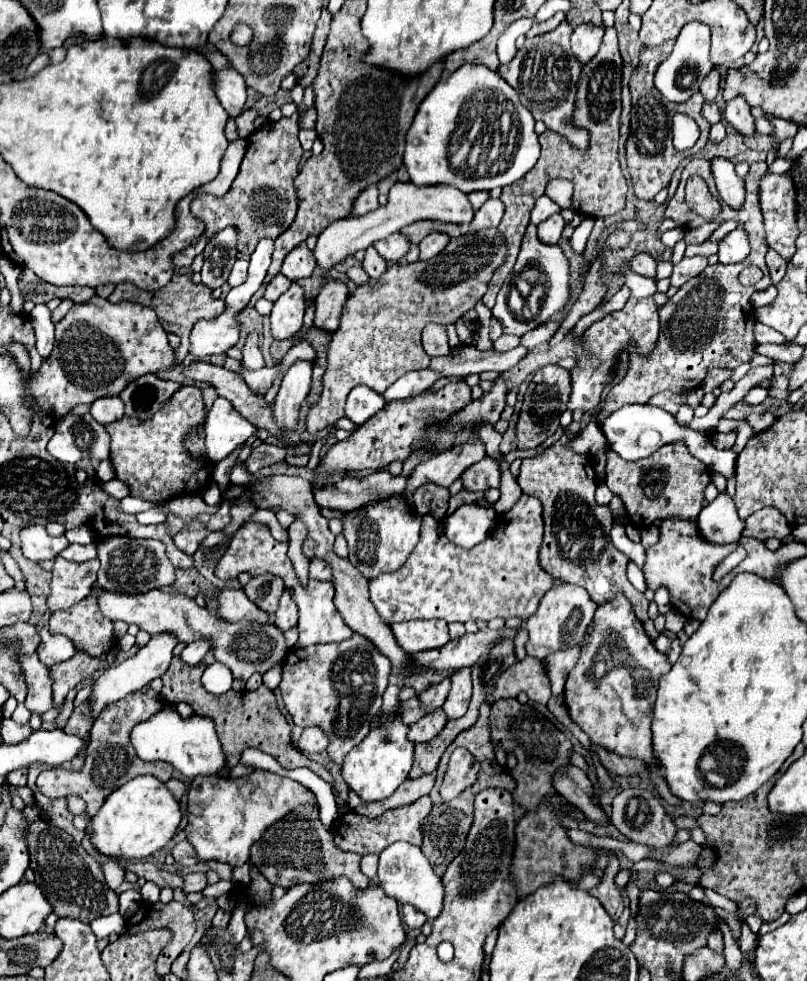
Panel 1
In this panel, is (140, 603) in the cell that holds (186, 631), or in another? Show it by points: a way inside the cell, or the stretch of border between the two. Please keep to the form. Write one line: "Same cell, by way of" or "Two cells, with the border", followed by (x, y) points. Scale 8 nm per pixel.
Same cell, by way of (162, 612)

